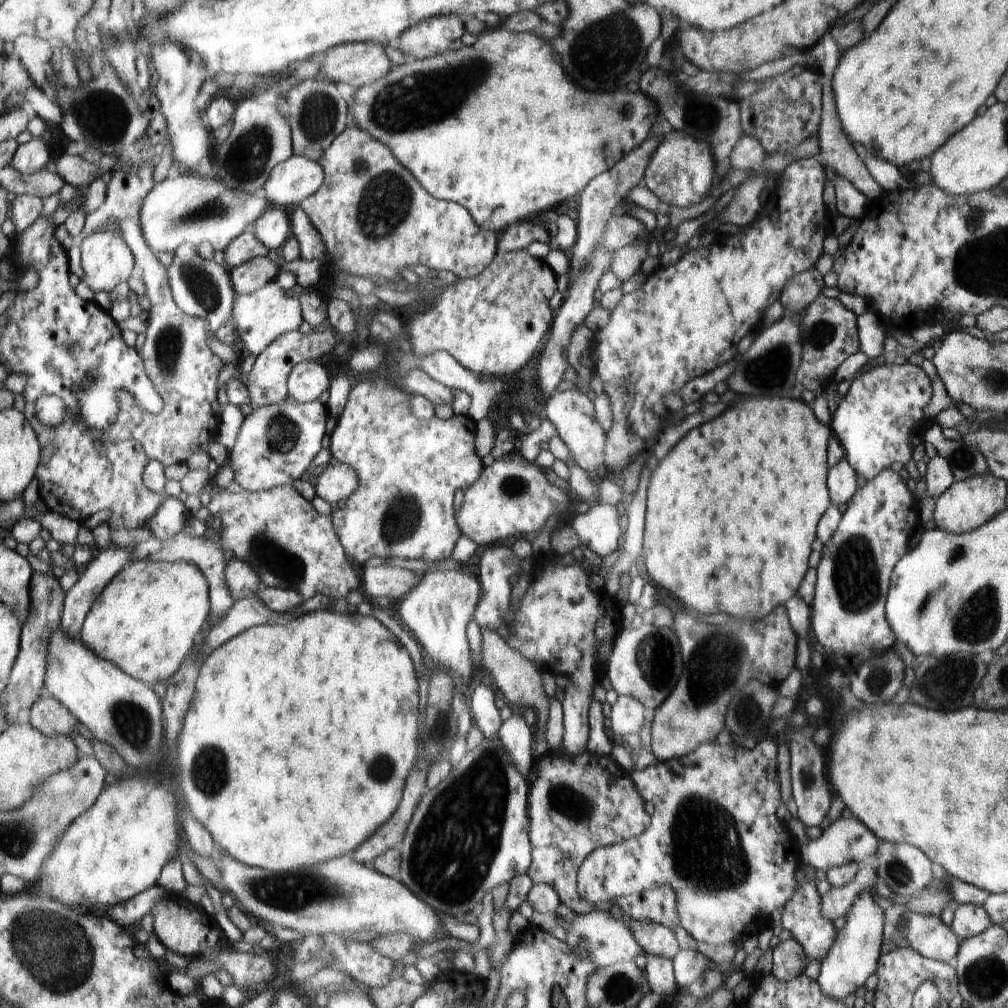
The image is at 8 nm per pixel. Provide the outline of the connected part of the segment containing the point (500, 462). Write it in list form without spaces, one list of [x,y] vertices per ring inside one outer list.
[[[517,452],[512,455],[511,460],[504,460],[503,457],[490,459],[481,477],[464,491],[464,500],[457,514],[457,526],[461,535],[478,547],[496,546],[508,538],[534,534],[552,514],[562,517],[568,508],[566,494],[560,488],[548,484],[544,478],[545,472],[538,464],[524,460]]]

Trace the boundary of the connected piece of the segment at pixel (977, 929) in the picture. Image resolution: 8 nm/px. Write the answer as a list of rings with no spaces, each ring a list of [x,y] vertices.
[[[974,904],[954,905],[953,911],[954,921],[951,928],[960,943],[981,934],[992,925],[983,907]]]

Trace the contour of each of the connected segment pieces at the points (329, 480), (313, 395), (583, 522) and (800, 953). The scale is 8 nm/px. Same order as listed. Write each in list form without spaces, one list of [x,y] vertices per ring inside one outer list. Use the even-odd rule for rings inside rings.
[[[340,462],[323,466],[317,472],[317,477],[316,495],[333,507],[340,500],[353,497],[360,485],[357,471]]]
[[[312,360],[296,364],[287,379],[289,397],[303,404],[317,401],[324,390],[328,391],[328,386],[326,370]]]
[[[596,504],[586,514],[573,516],[569,522],[576,532],[577,544],[586,545],[598,556],[604,558],[618,548],[622,530],[618,524],[618,510],[614,506]]]
[[[794,939],[781,941],[774,949],[772,976],[786,982],[803,974],[810,959]]]

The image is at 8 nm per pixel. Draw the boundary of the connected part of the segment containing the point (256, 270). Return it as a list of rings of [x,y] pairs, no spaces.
[[[258,256],[229,270],[235,294],[253,294],[279,274],[278,268],[267,256]]]

